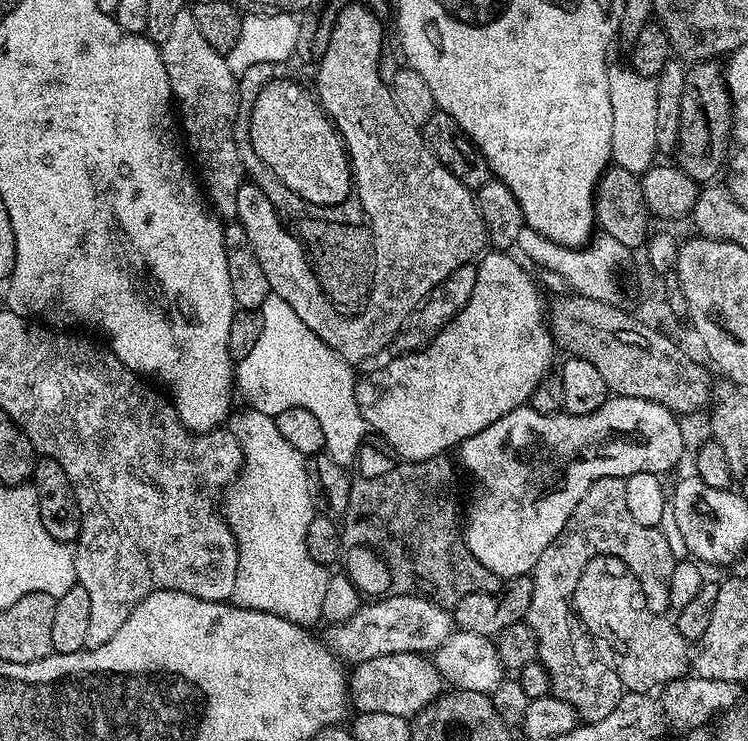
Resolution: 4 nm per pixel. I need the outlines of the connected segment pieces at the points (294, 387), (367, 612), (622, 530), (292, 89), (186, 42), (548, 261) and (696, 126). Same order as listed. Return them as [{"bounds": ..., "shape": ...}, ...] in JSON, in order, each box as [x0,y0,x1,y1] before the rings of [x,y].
[{"bounds":[234,335,366,466],"shape":[[[264,335],[258,338],[254,350],[250,350],[250,354],[246,354],[246,358],[238,361],[234,368],[234,384],[244,395],[243,403],[249,408],[264,412],[267,416],[275,417],[277,412],[286,410],[287,408],[305,408],[310,410],[310,414],[314,414],[314,418],[318,418],[318,423],[322,425],[322,438],[324,439],[324,451],[332,456],[334,462],[348,466],[356,459],[357,452],[360,451],[365,443],[364,432],[366,433],[366,425],[364,415],[360,413],[358,406],[358,398],[356,397],[356,381],[357,373],[354,374],[353,365],[347,360],[340,357],[337,352],[330,346],[324,348],[324,370],[294,370],[292,364],[288,364],[290,370],[282,370],[280,364],[276,362],[276,358],[272,356],[272,350],[266,346]]]},{"bounds":[327,596,454,666],"shape":[[[386,596],[361,603],[360,608],[346,622],[327,629],[328,648],[345,665],[355,666],[370,658],[403,652],[433,653],[454,631],[449,609],[435,604],[427,596]]]},{"bounds":[526,478,678,723],"shape":[[[598,478],[598,482],[586,490],[582,502],[574,506],[574,514],[570,514],[570,522],[566,522],[562,534],[542,550],[542,558],[532,567],[533,593],[526,617],[538,642],[536,655],[552,679],[551,695],[562,698],[562,702],[570,702],[577,717],[585,723],[606,718],[618,706],[626,690],[611,659],[596,652],[595,641],[572,606],[582,570],[586,570],[595,556],[611,558],[612,555],[628,560],[627,571],[642,586],[644,600],[654,606],[655,611],[667,613],[668,587],[678,564],[677,556],[670,550],[670,542],[666,542],[659,528],[642,526],[642,522],[637,522],[634,514],[630,514],[630,506],[626,506],[625,478]]]},{"bounds":[248,78,354,205],"shape":[[[291,78],[270,82],[260,91],[248,116],[252,156],[260,159],[268,167],[265,169],[278,177],[288,187],[288,191],[300,197],[305,205],[338,205],[352,194],[354,177],[351,172],[351,159],[328,113],[320,108],[319,99],[309,89],[308,92]]]},{"bounds":[159,10,246,217],"shape":[[[188,10],[180,12],[178,18],[174,18],[174,26],[170,26],[170,34],[166,42],[159,45],[159,50],[162,54],[162,66],[166,66],[166,78],[170,78],[172,99],[178,109],[178,120],[182,125],[186,148],[198,173],[199,183],[211,207],[221,217],[235,217],[238,186],[246,180],[246,176],[243,176],[245,161],[238,154],[232,129],[241,111],[237,73],[232,72],[227,59],[216,52],[214,46],[206,42],[206,38],[202,38],[198,22],[194,22],[191,11]]]},{"bounds":[515,226,630,302],"shape":[[[527,226],[518,233],[515,251],[525,261],[533,260],[538,267],[545,268],[548,272],[557,272],[562,279],[568,280],[569,286],[572,287],[569,289],[575,295],[609,302],[617,299],[616,271],[623,266],[624,260],[626,264],[630,256],[629,249],[624,248],[622,242],[614,242],[614,238],[603,234],[593,235],[590,243],[583,248],[571,248],[558,242],[552,242],[550,238],[538,234]]]},{"bounds":[674,62,732,184],"shape":[[[696,62],[684,73],[679,142],[674,153],[677,166],[699,184],[711,183],[730,154],[732,98],[719,63]]]}]

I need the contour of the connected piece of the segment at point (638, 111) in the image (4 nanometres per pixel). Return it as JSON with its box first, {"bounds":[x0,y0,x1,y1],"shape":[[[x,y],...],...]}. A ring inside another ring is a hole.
{"bounds":[609,63,658,174],"shape":[[[609,63],[610,78],[610,146],[612,147],[612,164],[622,170],[643,174],[658,160],[654,122],[658,122],[658,90],[646,85],[645,77],[633,73],[627,63]]]}

